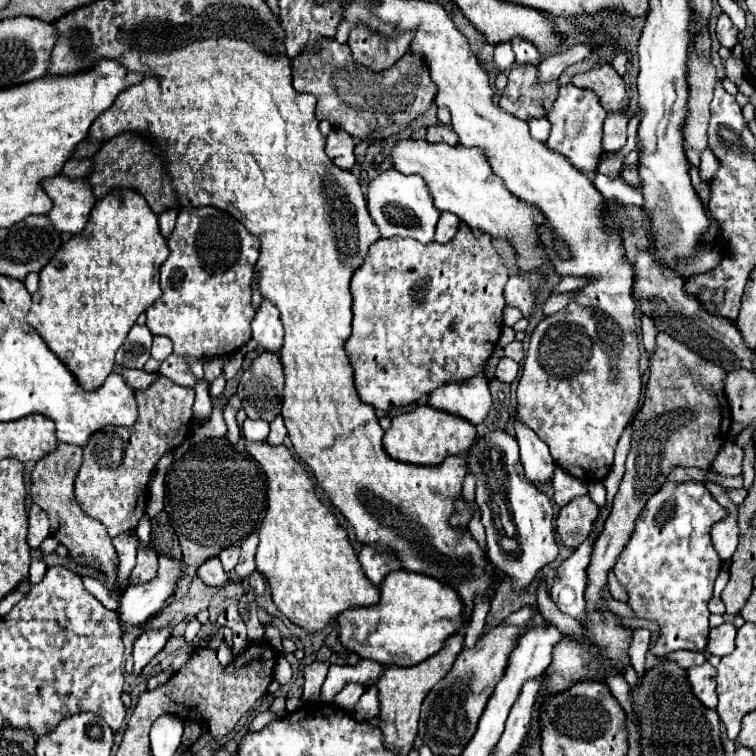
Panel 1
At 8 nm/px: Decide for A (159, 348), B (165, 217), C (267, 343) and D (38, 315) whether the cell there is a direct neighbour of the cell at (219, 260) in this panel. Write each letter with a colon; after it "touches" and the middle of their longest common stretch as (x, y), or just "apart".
A: touches (167, 338)
B: touches (175, 223)
C: touches (251, 325)
D: touches (159, 276)

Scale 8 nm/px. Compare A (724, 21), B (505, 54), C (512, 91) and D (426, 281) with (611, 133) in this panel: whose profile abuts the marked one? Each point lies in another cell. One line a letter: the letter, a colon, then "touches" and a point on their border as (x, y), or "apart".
A: apart
B: apart
C: apart
D: apart

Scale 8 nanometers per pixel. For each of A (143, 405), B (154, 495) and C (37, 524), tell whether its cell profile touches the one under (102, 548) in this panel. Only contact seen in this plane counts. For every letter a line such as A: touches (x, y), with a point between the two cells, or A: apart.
A: touches (78, 503)
B: apart
C: touches (47, 515)

